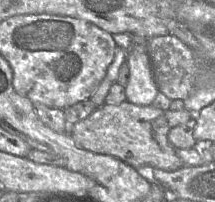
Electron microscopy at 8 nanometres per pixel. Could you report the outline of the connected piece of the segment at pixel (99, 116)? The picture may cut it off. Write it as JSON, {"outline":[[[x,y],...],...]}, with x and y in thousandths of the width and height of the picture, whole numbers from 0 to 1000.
{"outline":[[[586,495],[549,520],[479,515],[451,530],[409,579],[326,624],[316,653],[349,708],[395,743],[530,772],[623,832],[707,822],[809,847],[856,812],[819,757],[823,738],[781,698],[781,653],[907,569],[860,535],[828,550],[753,545]]]}

